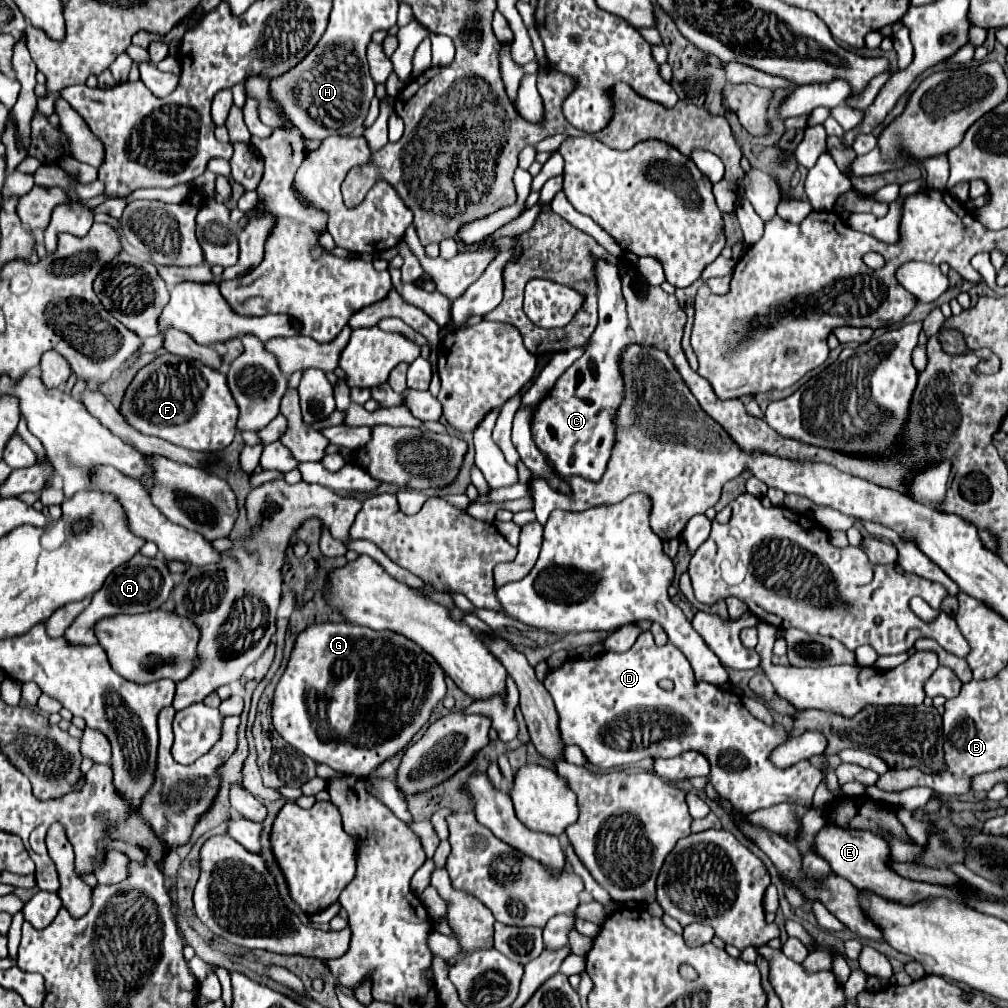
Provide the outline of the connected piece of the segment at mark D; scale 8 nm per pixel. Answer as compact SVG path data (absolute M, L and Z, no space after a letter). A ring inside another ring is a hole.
M650 631L640 633L632 649L628 649L626 653L602 653L594 659L568 659L560 669L546 675L544 687L548 689L558 709L564 743L578 745L584 751L586 759L600 769L636 763L644 757L676 757L684 751L700 751L710 761L710 781L716 793L728 799L736 811L744 813L772 807L782 801L810 805L812 795L822 781L822 773L808 761L800 761L788 769L776 769L768 761L768 755L774 747L782 745L788 739L786 729L778 723L774 727L768 727L762 721L754 719L736 693L722 691L720 687L704 681L698 683L692 665L688 663L684 653L672 643L658 647ZM660 679L672 679L674 689L660 689Z

